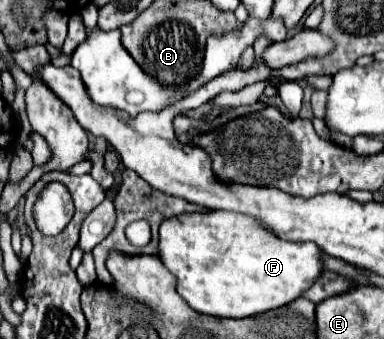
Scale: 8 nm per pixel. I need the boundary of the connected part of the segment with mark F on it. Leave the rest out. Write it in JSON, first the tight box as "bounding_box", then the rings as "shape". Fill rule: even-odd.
{"bounding_box":[160,211,322,319],"shape":[[[212,211],[212,213],[184,213],[170,217],[160,225],[160,259],[178,281],[178,295],[198,313],[212,317],[244,319],[278,307],[284,307],[308,291],[318,277],[322,277],[322,249],[316,243],[290,243],[278,239],[264,223],[254,217]]]}

